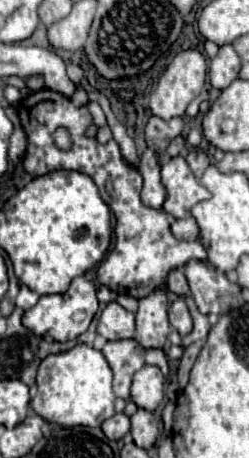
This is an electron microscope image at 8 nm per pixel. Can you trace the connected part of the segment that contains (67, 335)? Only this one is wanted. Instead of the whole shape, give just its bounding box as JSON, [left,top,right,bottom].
[23,277,99,341]

